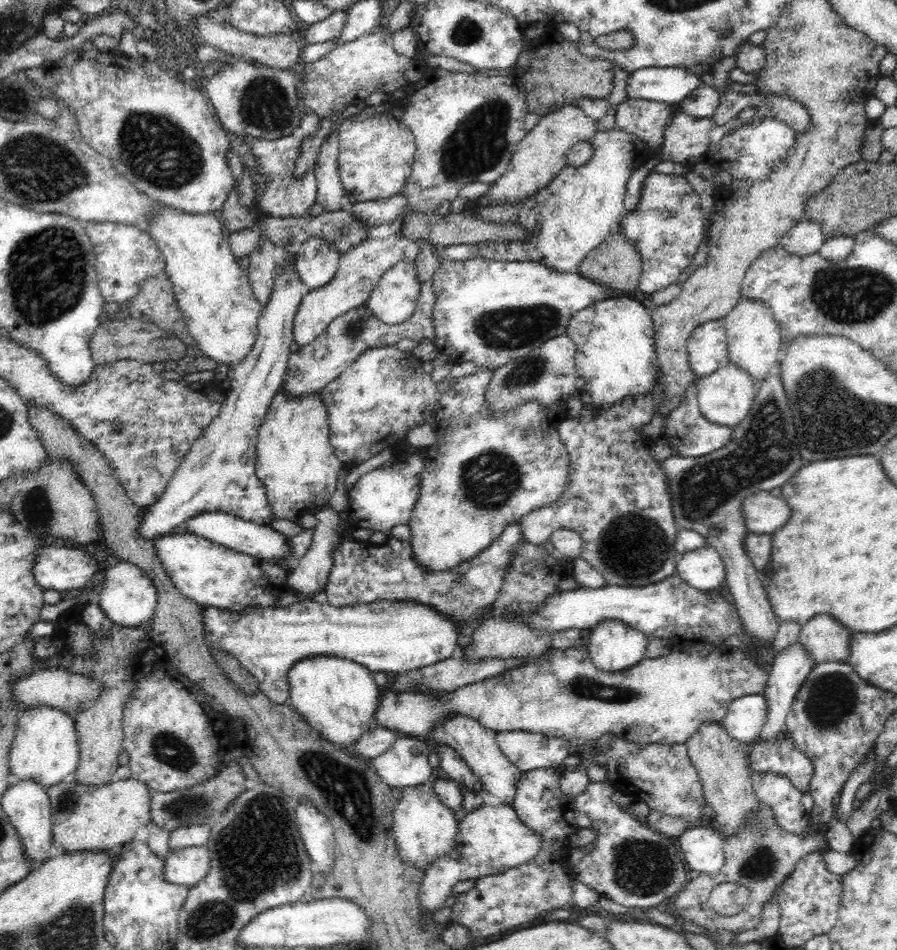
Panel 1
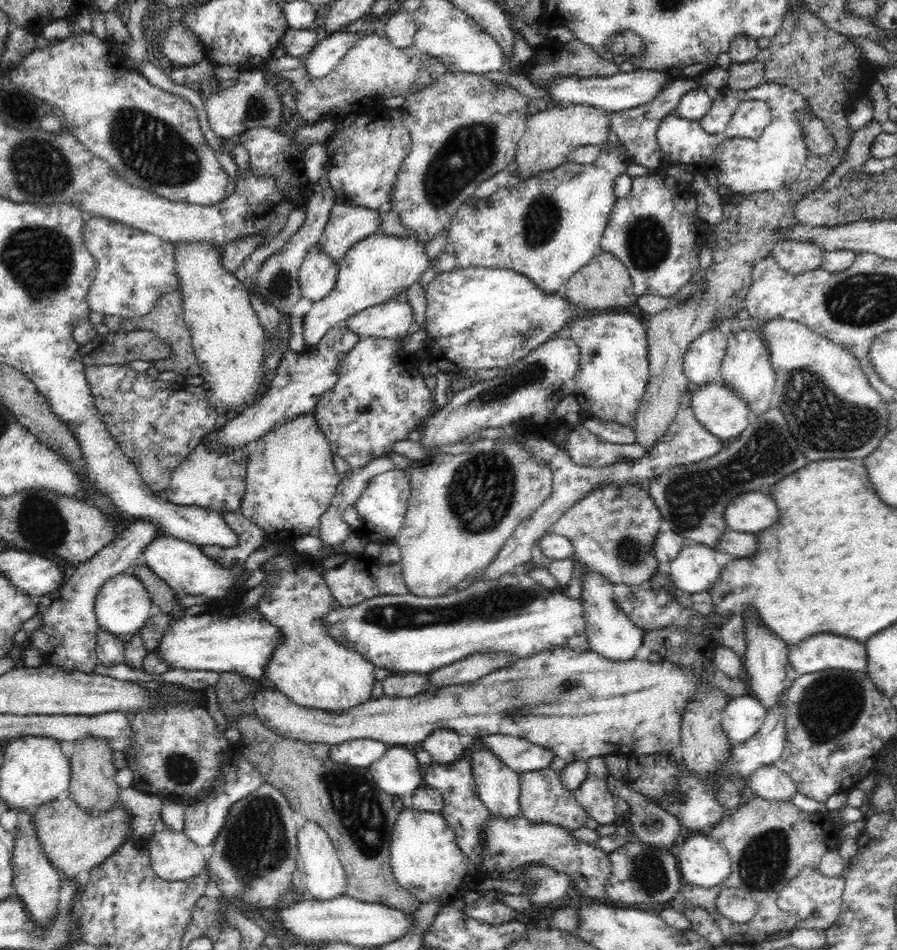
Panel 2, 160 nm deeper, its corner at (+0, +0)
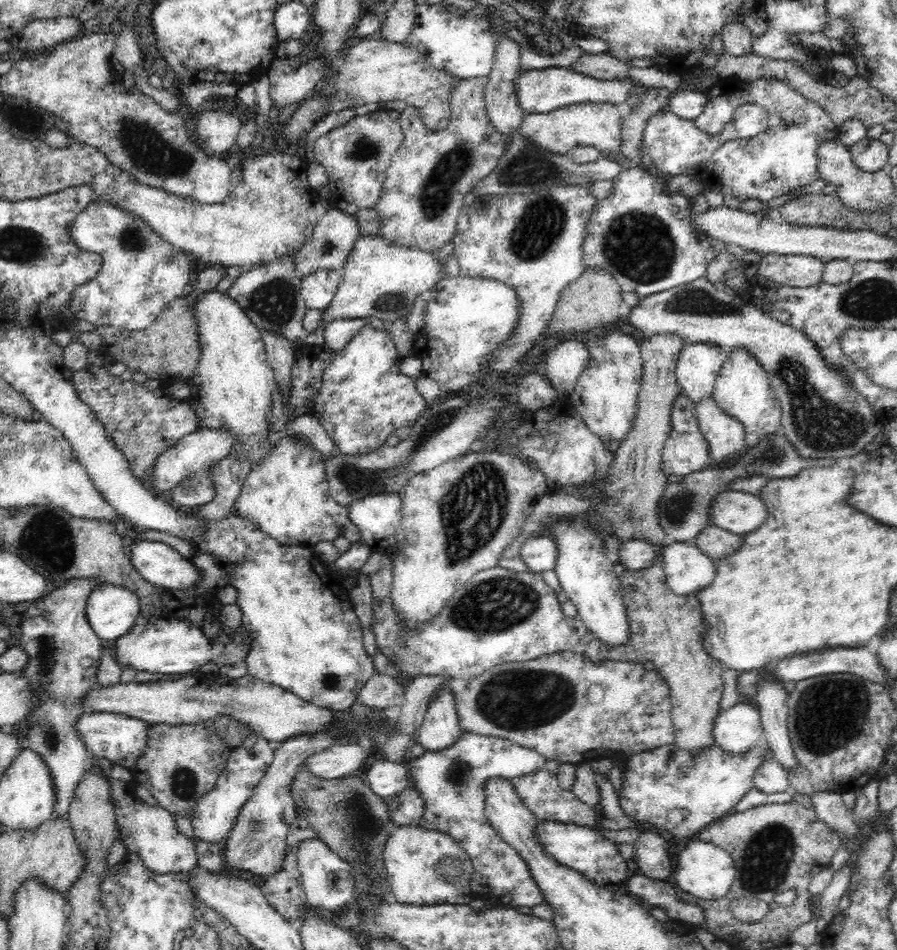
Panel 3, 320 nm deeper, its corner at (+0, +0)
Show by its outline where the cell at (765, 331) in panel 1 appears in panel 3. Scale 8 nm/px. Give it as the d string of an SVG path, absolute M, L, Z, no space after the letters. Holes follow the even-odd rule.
M732 348L720 370L711 396L724 415L728 415L744 425L747 450L754 448L760 442L760 438L764 438L766 435L783 433L782 407L780 407L779 397L776 396L776 390L771 389L768 372L765 372L756 358L743 348Z

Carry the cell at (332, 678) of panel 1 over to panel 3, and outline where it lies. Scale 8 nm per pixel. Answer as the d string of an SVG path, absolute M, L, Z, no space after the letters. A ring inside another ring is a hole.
M234 510L220 520L201 517L201 522L205 531L190 543L196 553L215 554L218 560L230 566L227 586L237 591L235 603L241 608L241 626L251 637L251 647L245 656L247 674L288 690L318 708L349 710L357 701L360 689L377 672L364 647L360 621L349 592L342 587L341 577L330 571L312 547L280 544Z

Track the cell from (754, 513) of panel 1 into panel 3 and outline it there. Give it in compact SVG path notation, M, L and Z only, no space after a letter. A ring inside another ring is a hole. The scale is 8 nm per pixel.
M730 490L718 494L709 506L709 524L745 535L766 520L766 506L758 495Z

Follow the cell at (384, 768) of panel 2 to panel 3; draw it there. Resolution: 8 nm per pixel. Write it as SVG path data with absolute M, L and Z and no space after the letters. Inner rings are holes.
M374 759L366 766L363 777L372 792L380 798L399 795L404 789L410 787L406 760L392 762L391 760Z

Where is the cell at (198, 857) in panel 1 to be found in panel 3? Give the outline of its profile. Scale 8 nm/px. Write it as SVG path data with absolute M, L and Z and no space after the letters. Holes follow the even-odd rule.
M110 775L107 776L107 781L110 783L110 798L117 820L117 836L126 841L126 848L136 852L146 867L155 874L188 874L193 871L198 864L195 840L178 831L173 814L140 799L131 784L116 780Z

